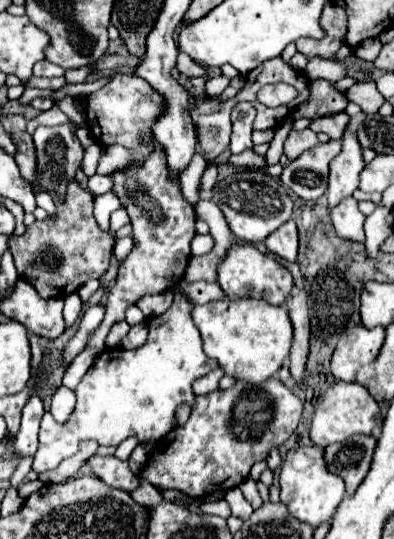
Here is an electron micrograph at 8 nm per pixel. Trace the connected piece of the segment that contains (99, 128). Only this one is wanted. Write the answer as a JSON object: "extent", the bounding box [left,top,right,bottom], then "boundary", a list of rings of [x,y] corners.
{"extent":[85,73,163,155],"boundary":[[[111,73],[109,83],[99,91],[87,95],[85,117],[91,133],[99,143],[121,143],[127,149],[137,149],[141,155],[149,155],[149,149],[141,145],[141,139],[151,137],[151,125],[163,111],[163,99],[141,77],[127,73]]]}

